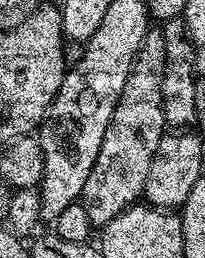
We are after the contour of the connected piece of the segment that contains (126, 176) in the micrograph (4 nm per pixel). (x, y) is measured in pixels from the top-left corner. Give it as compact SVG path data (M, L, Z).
M154 26L147 34L141 51L138 52L134 71L130 73L122 96L118 100L108 134L104 136L104 146L100 148L100 158L96 160L96 166L90 171L90 177L80 193L81 199L90 209L91 225L105 226L124 209L143 199L152 162L168 128L162 95L162 79L166 68L166 36L158 26Z

